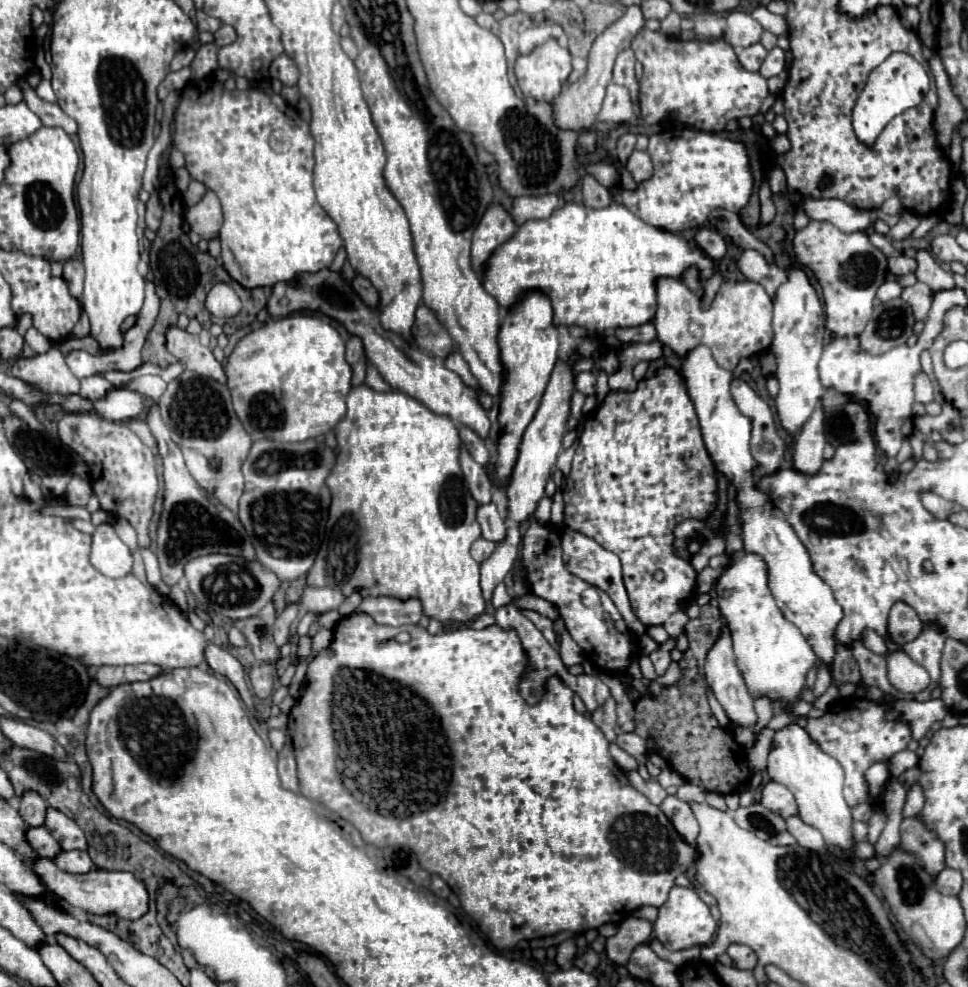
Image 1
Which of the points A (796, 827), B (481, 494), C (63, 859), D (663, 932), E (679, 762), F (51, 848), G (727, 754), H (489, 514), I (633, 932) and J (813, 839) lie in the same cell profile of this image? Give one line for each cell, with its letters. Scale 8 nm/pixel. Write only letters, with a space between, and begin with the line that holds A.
A J
B
C
D
E G
F
H
I

